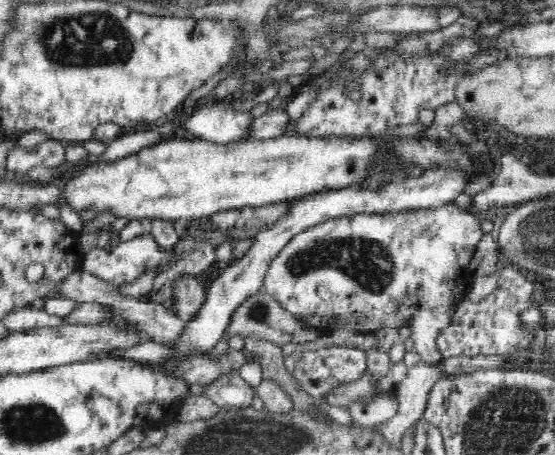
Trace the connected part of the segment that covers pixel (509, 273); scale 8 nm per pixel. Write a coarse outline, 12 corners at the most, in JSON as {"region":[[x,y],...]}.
{"region":[[512,265],[437,336],[443,360],[516,354],[535,285]]}

